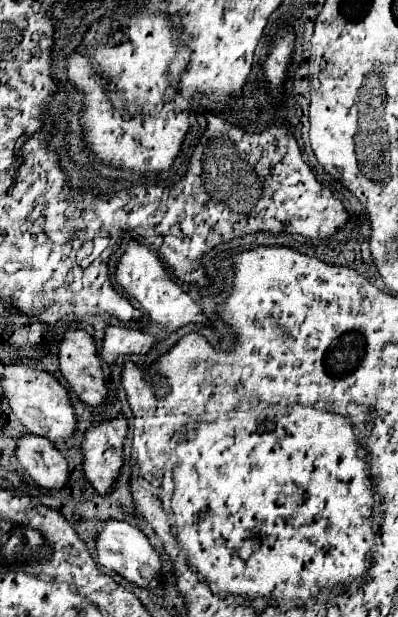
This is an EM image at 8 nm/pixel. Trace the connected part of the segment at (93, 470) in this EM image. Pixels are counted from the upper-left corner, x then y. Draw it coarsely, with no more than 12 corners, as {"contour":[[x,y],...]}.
{"contour":[[126,418],[96,424],[82,446],[84,474],[102,496],[124,464]]}

